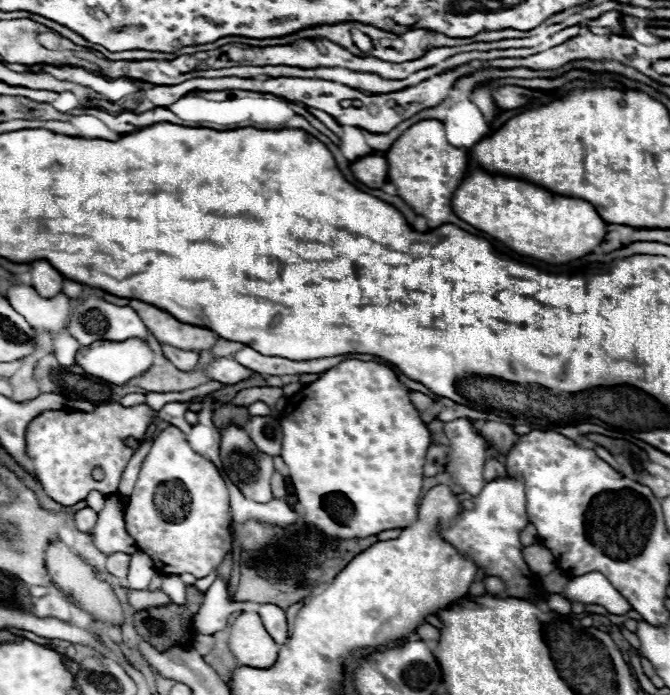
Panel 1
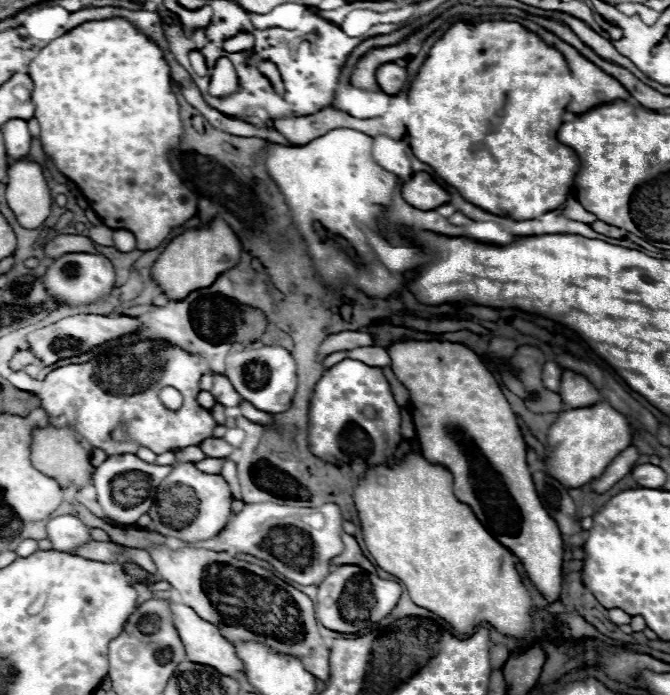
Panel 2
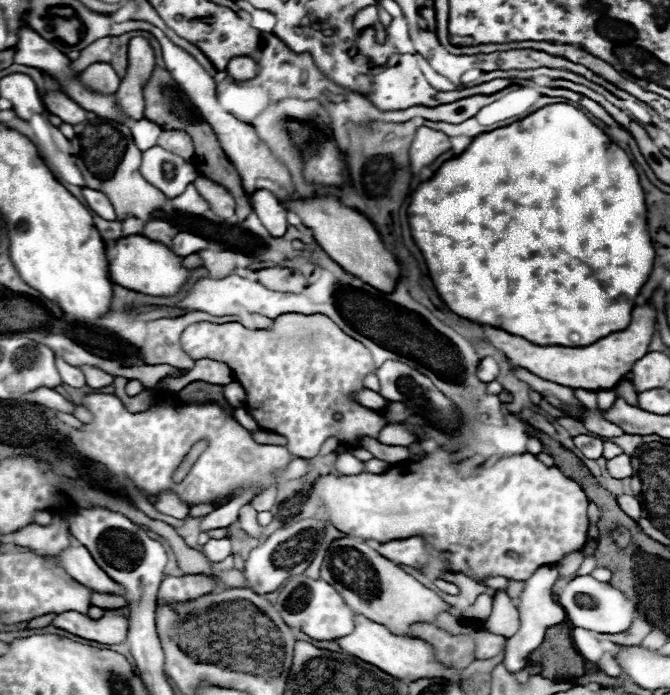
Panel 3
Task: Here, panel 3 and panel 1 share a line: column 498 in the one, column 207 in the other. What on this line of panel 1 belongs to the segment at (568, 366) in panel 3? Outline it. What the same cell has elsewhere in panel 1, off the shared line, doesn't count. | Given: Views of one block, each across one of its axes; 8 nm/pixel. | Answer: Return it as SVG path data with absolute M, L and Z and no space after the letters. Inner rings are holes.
M130 300L128 306L140 314L140 318L160 344L168 344L178 350L202 352L210 350L218 342L218 336L212 330L176 322L176 318L164 314L164 310L156 310L156 306L148 306L140 300Z

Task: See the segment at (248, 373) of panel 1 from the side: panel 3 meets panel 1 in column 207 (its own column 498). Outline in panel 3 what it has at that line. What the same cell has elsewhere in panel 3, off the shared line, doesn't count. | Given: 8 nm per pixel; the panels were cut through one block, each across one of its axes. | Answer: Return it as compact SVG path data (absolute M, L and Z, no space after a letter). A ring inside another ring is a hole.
M484 358L484 360L478 364L478 378L480 378L482 382L492 382L492 380L496 380L498 372L500 372L500 368L498 368L498 364L496 364L494 358Z

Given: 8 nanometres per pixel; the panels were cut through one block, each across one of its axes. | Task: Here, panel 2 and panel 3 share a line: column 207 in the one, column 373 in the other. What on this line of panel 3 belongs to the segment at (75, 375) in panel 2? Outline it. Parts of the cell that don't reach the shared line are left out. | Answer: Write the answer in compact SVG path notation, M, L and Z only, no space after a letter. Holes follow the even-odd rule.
M288 312L274 318L270 330L250 330L240 322L226 322L226 324L210 324L200 322L192 324L182 332L182 348L190 358L210 358L224 362L234 372L234 380L238 380L246 390L246 410L254 416L254 420L266 428L274 430L288 438L288 450L294 456L314 458L318 454L320 444L334 436L340 444L354 446L362 438L378 438L380 430L386 426L386 420L366 406L360 406L354 400L354 394L364 390L364 378L376 372L374 360L370 350L342 332L328 316L324 314L298 314ZM336 412L344 412L342 420L334 420Z

